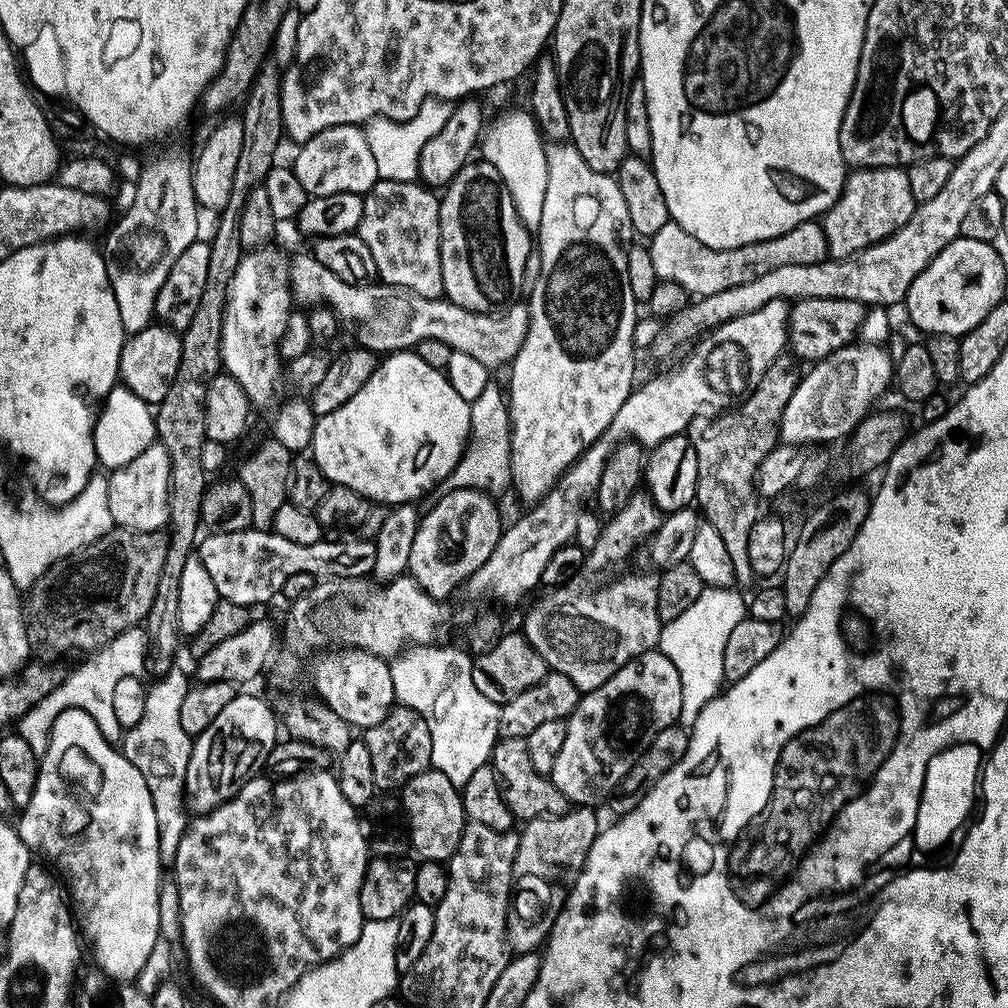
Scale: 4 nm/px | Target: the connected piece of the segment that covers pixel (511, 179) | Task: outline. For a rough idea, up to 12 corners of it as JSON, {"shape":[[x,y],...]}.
{"shape":[[531,111],[487,125],[482,156],[518,218],[542,222],[545,139]]}

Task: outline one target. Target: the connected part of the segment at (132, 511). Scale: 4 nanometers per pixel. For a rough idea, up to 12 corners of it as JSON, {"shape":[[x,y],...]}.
{"shape":[[159,442],[111,469],[115,527],[167,525],[170,454]]}

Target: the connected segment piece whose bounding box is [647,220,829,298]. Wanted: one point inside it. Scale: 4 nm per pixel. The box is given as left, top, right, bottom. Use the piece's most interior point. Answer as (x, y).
(678, 257)

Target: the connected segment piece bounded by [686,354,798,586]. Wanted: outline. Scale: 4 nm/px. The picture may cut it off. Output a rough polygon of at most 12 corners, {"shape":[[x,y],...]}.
{"shape":[[781,354],[743,403],[698,417],[695,503],[736,584],[754,580],[756,471],[798,371]]}

